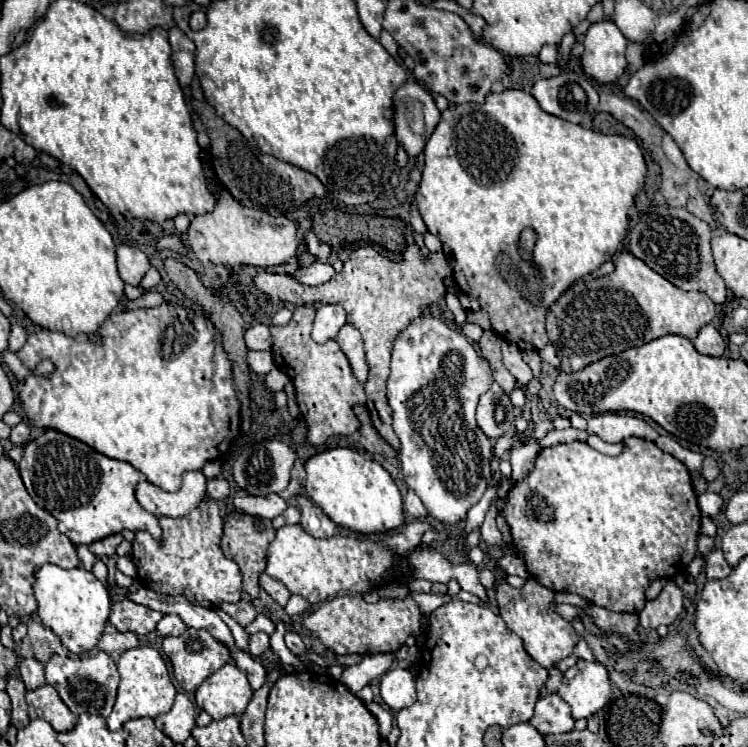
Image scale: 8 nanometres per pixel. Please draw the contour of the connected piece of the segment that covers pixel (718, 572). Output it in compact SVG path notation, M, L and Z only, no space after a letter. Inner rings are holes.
M714 549L704 557L704 571L706 571L708 579L724 579L730 575L732 567L726 563L722 551Z

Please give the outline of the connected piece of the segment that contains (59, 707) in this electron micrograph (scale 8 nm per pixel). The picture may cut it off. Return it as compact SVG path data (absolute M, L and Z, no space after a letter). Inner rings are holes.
M42 685L38 689L32 689L26 693L26 703L28 703L28 715L30 719L46 719L54 731L68 731L72 725L76 725L76 715L64 705L60 695L56 693L54 687Z

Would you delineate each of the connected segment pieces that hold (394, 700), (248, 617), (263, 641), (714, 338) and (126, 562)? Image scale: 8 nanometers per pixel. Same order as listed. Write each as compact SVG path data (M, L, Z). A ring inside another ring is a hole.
M400 667L390 669L382 677L380 695L382 695L382 701L392 711L410 707L416 701L416 683L414 683L412 673L408 669L400 669Z
M242 599L238 603L222 603L220 609L224 613L228 613L234 621L238 621L242 627L252 623L254 617L256 617L256 609L254 609L254 605L248 599Z
M254 633L254 635L248 635L248 647L250 647L250 653L254 657L262 655L264 651L270 649L270 637L266 633Z
M704 325L698 331L698 335L696 335L696 339L692 343L694 343L698 353L710 355L710 357L722 357L724 349L726 349L726 343L724 343L722 335L712 325Z
M131 556L119 557L116 562L117 569L126 576L137 577L137 569L134 565Z

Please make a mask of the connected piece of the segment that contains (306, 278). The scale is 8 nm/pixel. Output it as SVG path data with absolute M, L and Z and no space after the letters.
M314 261L310 267L306 269L298 269L294 273L294 277L304 283L304 285L324 285L328 283L332 277L336 275L334 267L330 263L320 263L320 261Z

